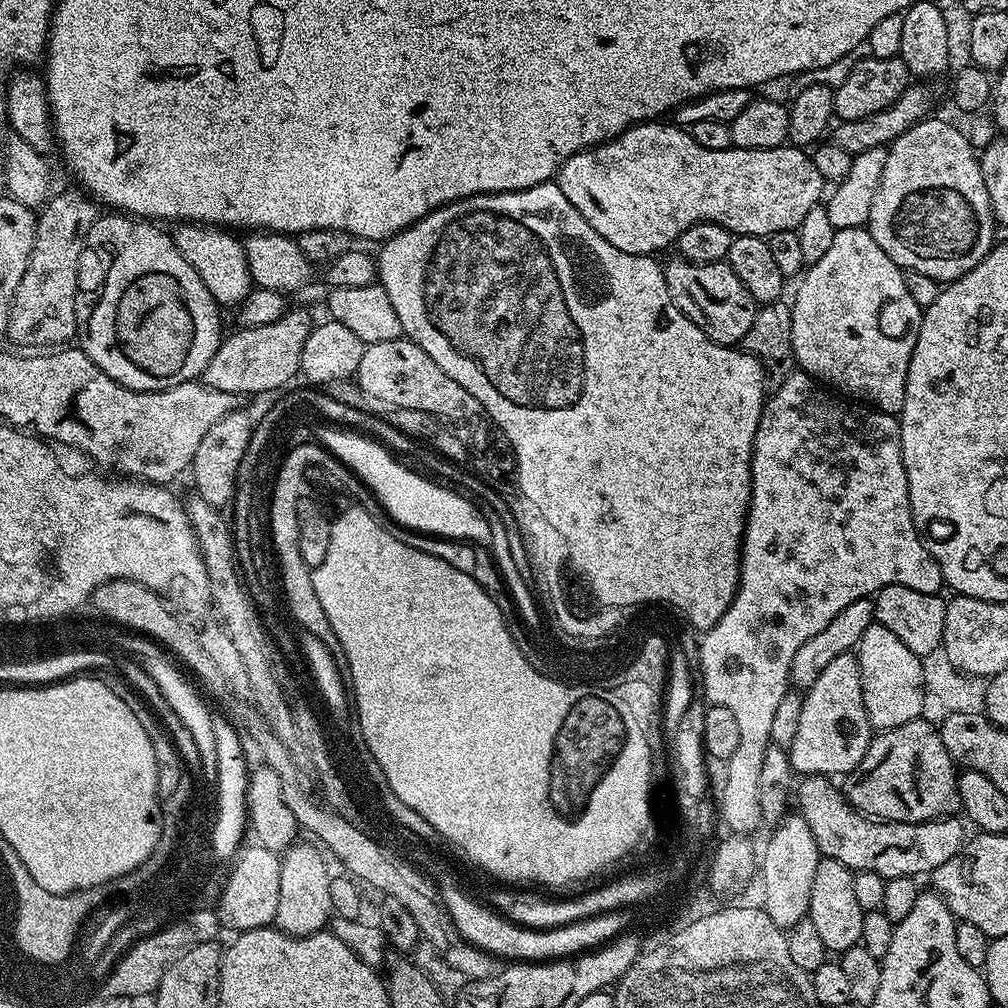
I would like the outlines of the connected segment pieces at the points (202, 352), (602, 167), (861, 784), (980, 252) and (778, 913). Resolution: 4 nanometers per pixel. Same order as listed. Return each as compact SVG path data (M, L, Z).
M108 214L112 216L97 215L96 220L90 226L90 230L84 239L84 249L78 262L78 290L76 292L76 333L78 337L78 347L88 355L114 382L118 382L124 388L129 388L135 392L161 392L167 388L178 386L182 382L200 380L203 377L206 366L210 366L210 358L218 350L222 339L220 332L220 312L221 305L217 304L216 299L202 286L202 278L198 278L198 270L182 258L178 246L173 242L171 235L163 232L159 223L145 220L143 218L133 218L128 214Z
M664 122L633 124L612 140L574 154L554 177L570 206L574 206L574 210L578 210L610 246L618 246L618 250L626 250L626 254L660 254L663 248L671 249L687 228L707 220L726 226L726 230L737 236L767 238L778 230L795 230L800 227L802 218L806 218L806 213L821 203L825 195L826 181L803 148L706 150L706 146L694 142L691 131L672 122L660 123Z
M921 718L873 735L862 762L843 777L842 791L845 800L865 816L909 826L926 824L957 811L957 775L957 765L942 746L939 727Z
M925 118L913 128L887 145L886 170L882 170L882 182L878 194L874 194L874 206L870 206L867 229L874 242L890 254L899 268L928 275L939 282L951 282L974 270L994 243L992 235L998 231L992 215L990 194L986 194L986 182L982 182L980 157L967 135L944 120Z
M799 814L785 815L769 832L772 833L764 844L764 853L761 851L758 856L758 880L764 883L762 907L774 926L791 930L807 917L810 886L814 886L814 870L822 857L814 834L810 834L810 826L806 826Z

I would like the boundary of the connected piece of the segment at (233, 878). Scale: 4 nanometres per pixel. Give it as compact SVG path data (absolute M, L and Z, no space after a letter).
M259 846L245 847L235 857L231 865L232 873L220 892L220 908L218 907L219 923L226 929L236 928L237 933L249 932L255 928L269 927L275 921L278 914L278 878L280 877L280 856L275 852Z

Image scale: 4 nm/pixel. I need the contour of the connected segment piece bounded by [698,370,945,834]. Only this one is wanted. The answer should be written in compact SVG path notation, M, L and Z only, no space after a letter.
M793 370L775 387L776 393L773 396L771 393L764 401L762 418L758 418L758 434L754 434L752 493L748 503L748 518L744 522L744 539L740 545L740 585L736 588L726 614L722 614L716 625L707 629L705 636L698 640L698 655L704 679L703 699L708 704L726 706L726 710L730 710L738 725L738 746L726 761L725 768L728 769L724 772L724 789L720 792L720 816L728 823L727 831L732 834L752 834L748 832L761 827L758 777L762 771L762 758L765 757L768 745L772 743L770 725L778 702L782 702L782 694L790 690L790 662L794 662L794 654L798 654L802 642L806 642L806 638L814 638L818 630L826 630L826 626L830 626L830 622L838 618L838 614L846 610L850 602L875 597L876 593L886 586L910 586L910 590L918 590L921 594L937 594L945 587L944 575L938 562L929 554L920 531L914 526L910 510L910 490L906 482L906 466L902 462L899 419L891 412L882 412L879 408L865 406L860 402L849 402L833 394L827 387L813 380L807 372Z

